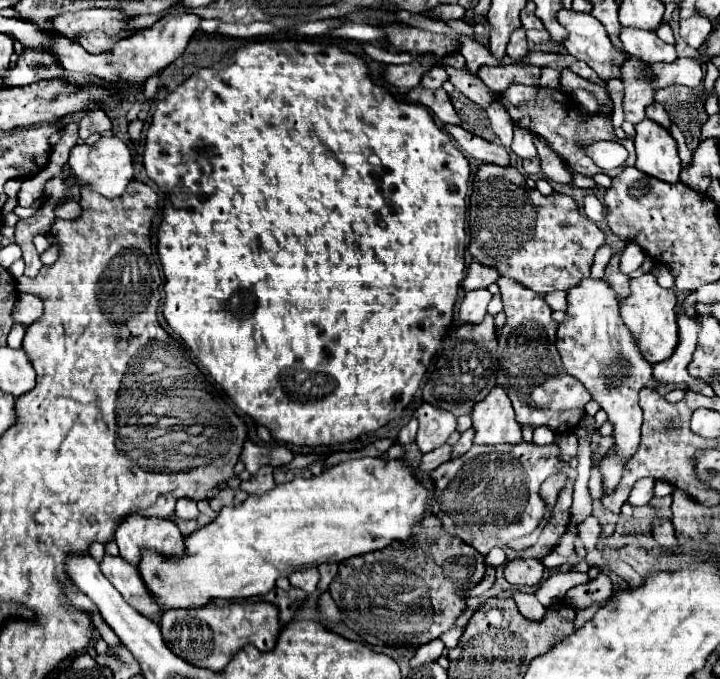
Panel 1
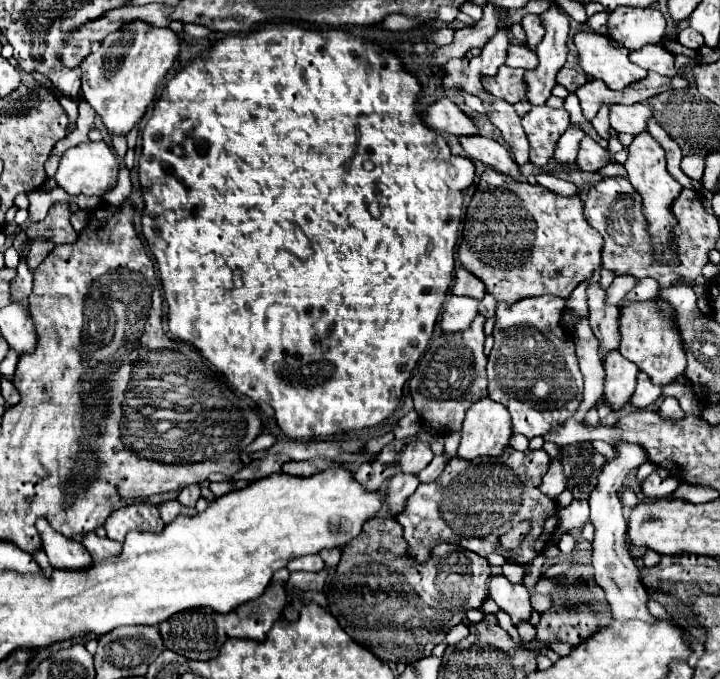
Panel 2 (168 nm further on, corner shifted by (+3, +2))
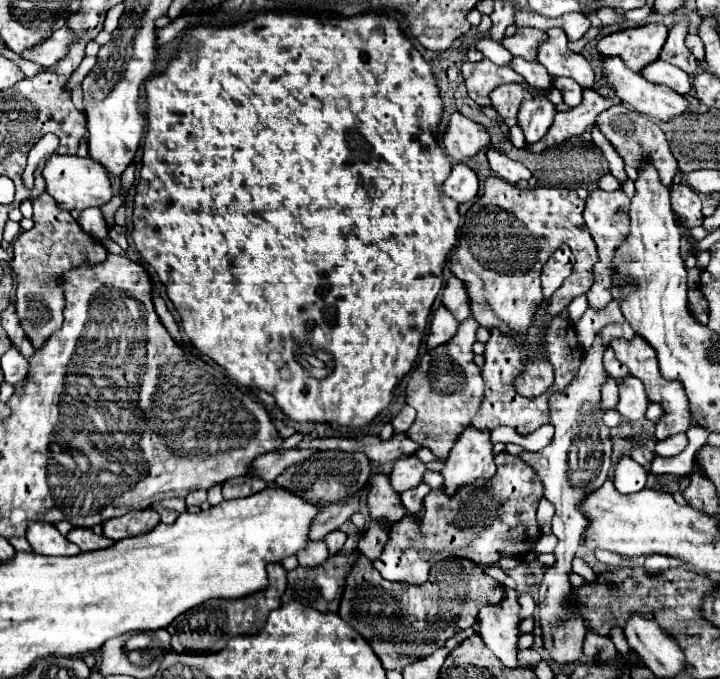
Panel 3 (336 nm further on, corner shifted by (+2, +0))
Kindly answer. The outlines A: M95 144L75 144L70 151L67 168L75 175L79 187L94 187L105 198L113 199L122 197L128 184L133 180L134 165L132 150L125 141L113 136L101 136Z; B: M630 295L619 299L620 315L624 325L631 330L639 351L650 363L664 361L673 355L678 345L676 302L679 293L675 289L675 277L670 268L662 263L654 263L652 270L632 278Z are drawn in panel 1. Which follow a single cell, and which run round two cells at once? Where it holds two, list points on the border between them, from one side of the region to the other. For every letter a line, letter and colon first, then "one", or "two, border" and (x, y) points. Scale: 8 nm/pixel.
A: one
B: two, border (652, 271), (654, 279), (659, 285), (674, 289)

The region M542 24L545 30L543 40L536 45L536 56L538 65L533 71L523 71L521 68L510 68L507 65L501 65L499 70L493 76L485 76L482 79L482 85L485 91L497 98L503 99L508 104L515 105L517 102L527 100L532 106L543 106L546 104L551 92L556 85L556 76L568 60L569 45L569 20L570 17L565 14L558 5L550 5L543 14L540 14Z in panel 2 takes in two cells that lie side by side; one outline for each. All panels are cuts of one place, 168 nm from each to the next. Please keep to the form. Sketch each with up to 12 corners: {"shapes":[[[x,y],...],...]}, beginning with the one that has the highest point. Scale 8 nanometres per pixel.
{"shapes":[[[550,5],[538,65],[525,71],[526,100],[543,106],[568,60],[570,17]],[[501,65],[482,79],[485,91],[508,104],[526,100],[521,68]]]}

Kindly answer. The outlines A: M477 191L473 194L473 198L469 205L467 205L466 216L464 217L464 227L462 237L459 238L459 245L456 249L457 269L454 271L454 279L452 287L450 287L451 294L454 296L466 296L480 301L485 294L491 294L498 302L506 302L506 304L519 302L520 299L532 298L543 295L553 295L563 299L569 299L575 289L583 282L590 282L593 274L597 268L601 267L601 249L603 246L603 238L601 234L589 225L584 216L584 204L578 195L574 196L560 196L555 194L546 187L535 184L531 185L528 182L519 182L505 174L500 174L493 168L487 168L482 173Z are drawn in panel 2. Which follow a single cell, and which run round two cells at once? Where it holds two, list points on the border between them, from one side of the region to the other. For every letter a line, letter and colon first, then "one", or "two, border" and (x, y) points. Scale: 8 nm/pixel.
A: two, border (458, 266), (464, 267), (472, 273), (485, 286), (486, 292)

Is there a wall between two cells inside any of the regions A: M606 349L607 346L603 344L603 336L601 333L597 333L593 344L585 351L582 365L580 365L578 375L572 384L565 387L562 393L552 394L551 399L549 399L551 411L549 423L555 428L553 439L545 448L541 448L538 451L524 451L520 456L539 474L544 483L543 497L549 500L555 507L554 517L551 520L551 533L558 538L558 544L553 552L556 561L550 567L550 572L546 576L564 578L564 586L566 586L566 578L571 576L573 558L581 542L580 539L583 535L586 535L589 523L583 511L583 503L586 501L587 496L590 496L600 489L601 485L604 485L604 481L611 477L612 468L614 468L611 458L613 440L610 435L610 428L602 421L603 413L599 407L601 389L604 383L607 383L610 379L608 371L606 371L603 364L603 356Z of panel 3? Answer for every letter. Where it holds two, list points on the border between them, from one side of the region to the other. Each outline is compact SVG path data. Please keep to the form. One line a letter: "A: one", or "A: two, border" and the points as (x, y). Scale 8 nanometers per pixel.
A: one

